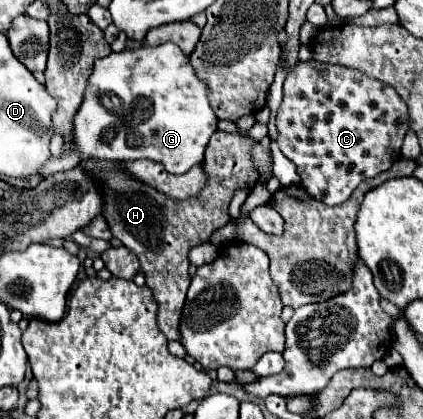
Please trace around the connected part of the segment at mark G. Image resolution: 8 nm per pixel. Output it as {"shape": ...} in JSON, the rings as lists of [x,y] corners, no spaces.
{"shape":[[[161,44],[161,46],[141,46],[137,50],[125,48],[123,52],[111,52],[105,58],[99,58],[93,66],[89,86],[85,90],[85,100],[75,114],[75,146],[73,152],[61,154],[57,160],[49,160],[41,167],[41,176],[53,172],[65,172],[79,164],[85,158],[101,160],[153,160],[165,166],[169,174],[185,174],[195,164],[203,162],[203,152],[217,130],[217,116],[209,106],[207,86],[193,74],[189,58],[181,54],[179,46]]]}

